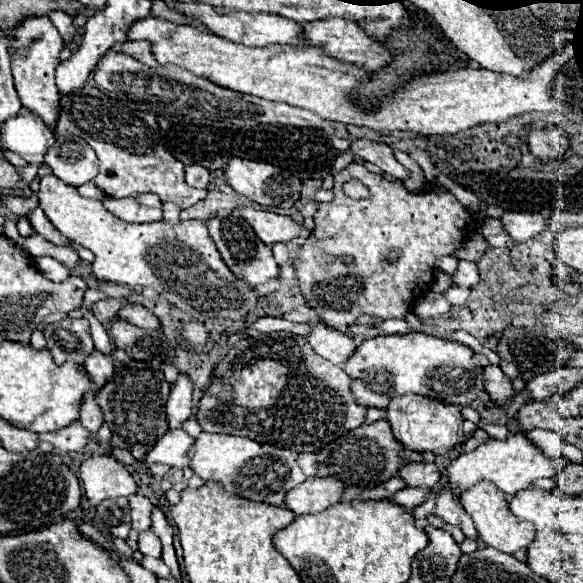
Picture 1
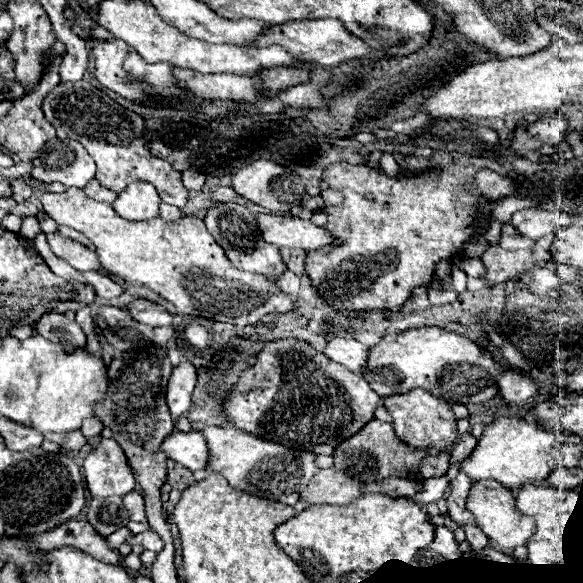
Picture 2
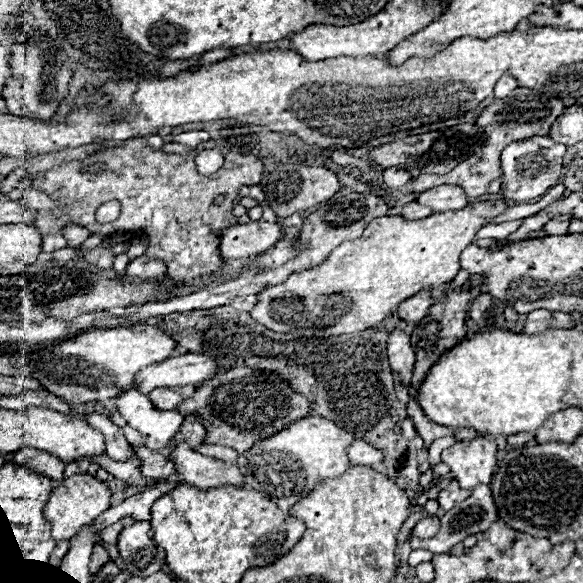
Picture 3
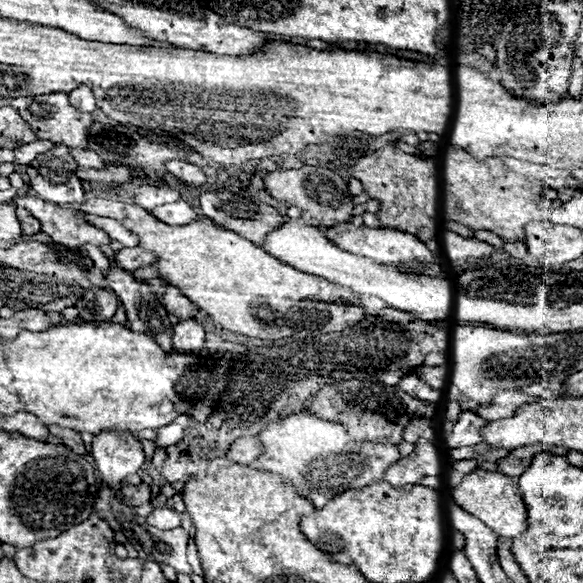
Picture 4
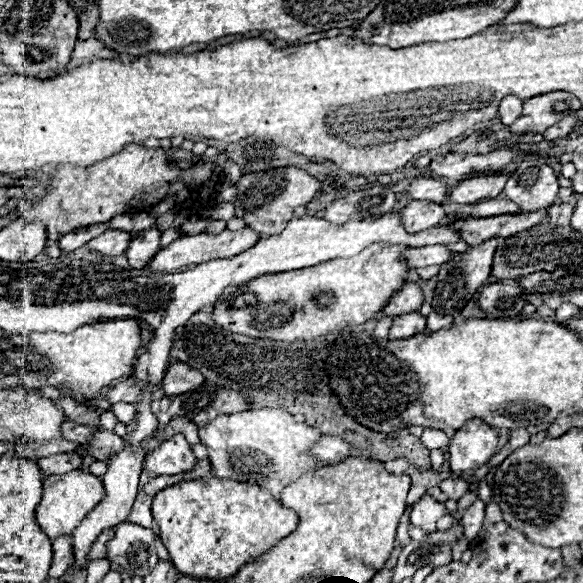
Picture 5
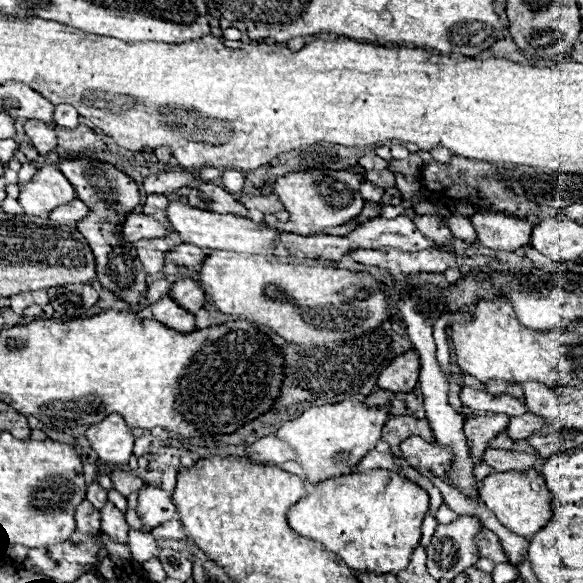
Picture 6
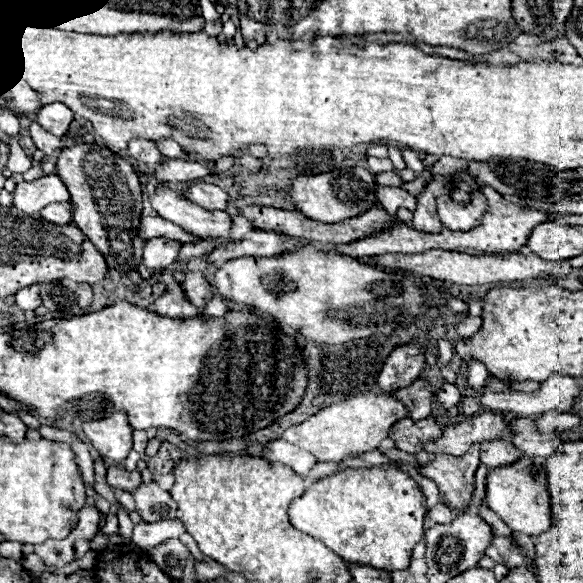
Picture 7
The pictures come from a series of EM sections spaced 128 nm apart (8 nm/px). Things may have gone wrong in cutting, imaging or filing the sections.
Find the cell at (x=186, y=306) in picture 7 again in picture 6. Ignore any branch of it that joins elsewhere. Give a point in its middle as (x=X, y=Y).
(x=166, y=311)

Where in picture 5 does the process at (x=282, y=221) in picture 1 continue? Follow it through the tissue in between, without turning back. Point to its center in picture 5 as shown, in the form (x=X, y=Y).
(x=194, y=250)

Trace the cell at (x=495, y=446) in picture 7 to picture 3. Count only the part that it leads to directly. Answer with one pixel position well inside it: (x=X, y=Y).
(x=41, y=462)

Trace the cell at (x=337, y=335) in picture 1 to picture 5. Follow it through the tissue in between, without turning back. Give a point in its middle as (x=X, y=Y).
(x=128, y=392)

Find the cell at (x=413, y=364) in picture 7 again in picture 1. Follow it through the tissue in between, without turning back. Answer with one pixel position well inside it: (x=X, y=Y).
(x=420, y=424)

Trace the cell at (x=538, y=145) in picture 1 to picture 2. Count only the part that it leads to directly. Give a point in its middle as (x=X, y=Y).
(x=552, y=131)

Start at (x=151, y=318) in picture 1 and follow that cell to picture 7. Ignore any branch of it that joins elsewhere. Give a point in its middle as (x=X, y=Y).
(x=199, y=293)

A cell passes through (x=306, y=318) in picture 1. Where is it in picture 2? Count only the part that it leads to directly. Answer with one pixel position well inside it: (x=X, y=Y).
(x=419, y=300)

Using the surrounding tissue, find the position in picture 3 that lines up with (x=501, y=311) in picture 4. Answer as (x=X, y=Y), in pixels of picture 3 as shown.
(x=64, y=312)

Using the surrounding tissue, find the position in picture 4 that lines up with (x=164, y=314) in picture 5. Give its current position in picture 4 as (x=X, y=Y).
(x=434, y=315)

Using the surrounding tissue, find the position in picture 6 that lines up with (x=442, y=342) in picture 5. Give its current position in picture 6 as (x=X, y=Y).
(x=140, y=342)

